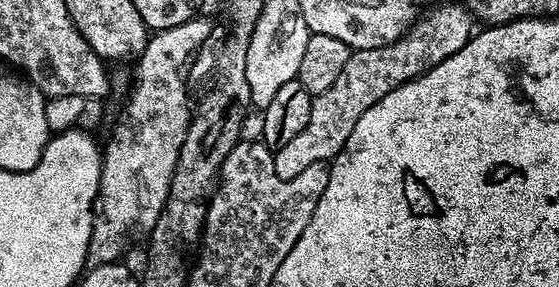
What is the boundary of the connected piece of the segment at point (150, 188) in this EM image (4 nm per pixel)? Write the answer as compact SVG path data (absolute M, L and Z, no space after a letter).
M204 17L187 21L183 25L175 25L175 29L163 29L150 34L145 40L145 47L136 56L137 72L133 75L133 92L129 95L129 104L125 107L125 115L129 118L129 127L121 127L117 131L117 139L104 144L101 161L101 189L95 204L93 216L93 232L89 242L90 268L103 263L116 263L129 247L133 234L148 236L165 208L165 202L171 189L171 177L175 173L175 165L179 161L179 149L183 149L183 141L187 137L187 129L191 118L191 103L185 92L185 78L189 75L189 66L197 55L197 50L209 39L213 31L213 23Z

